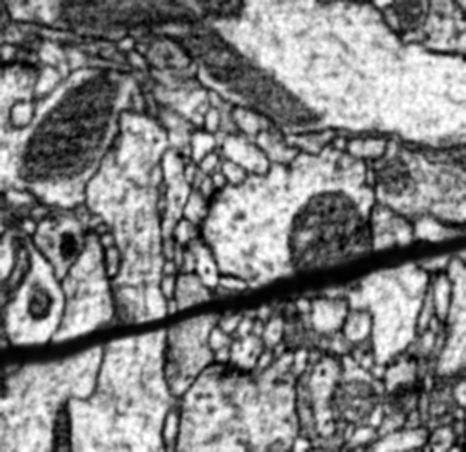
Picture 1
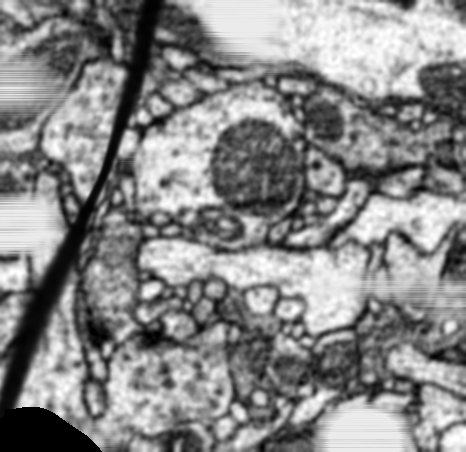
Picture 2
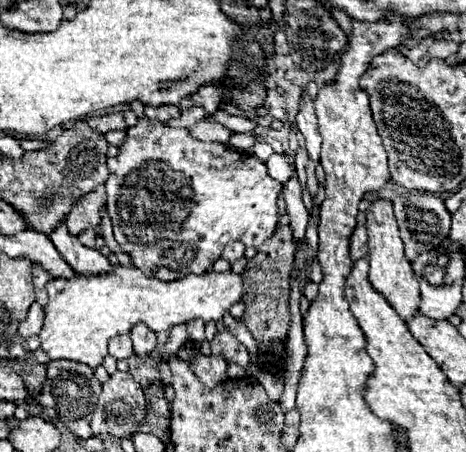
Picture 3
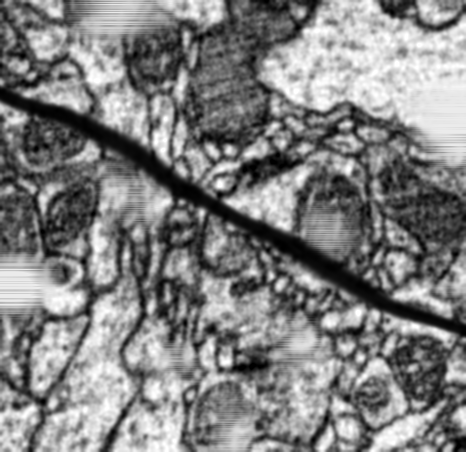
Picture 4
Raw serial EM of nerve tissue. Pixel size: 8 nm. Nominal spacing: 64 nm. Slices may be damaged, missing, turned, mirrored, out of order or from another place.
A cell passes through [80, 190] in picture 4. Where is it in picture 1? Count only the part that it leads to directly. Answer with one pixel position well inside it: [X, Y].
[60, 238]

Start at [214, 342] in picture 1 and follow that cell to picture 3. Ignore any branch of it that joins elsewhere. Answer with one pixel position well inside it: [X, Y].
[225, 342]

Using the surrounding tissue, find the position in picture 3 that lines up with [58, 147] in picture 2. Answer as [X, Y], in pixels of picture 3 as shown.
[375, 179]

